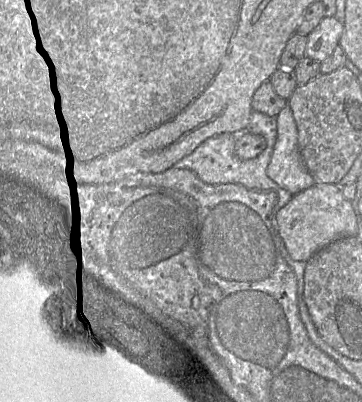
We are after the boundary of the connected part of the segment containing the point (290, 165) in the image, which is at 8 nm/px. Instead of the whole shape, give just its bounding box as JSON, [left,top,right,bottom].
[268,106,315,195]

